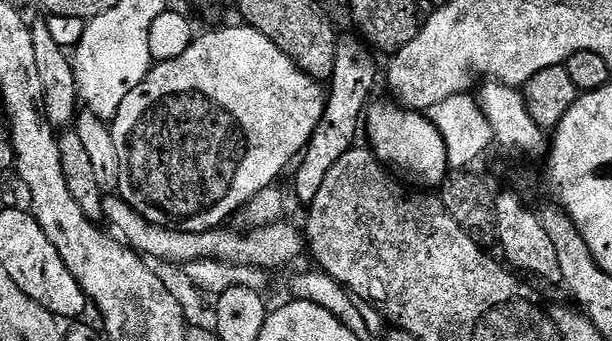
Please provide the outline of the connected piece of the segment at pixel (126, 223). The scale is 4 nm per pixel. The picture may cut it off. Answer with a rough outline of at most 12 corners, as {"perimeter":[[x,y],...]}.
{"perimeter":[[106,194],[104,222],[142,257],[213,259],[273,273],[303,255],[286,221],[186,235]]}

